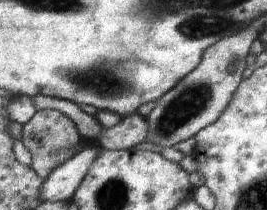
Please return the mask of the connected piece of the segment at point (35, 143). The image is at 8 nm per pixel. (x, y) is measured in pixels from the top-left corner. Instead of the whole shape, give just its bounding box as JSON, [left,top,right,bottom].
[22,110,87,181]

